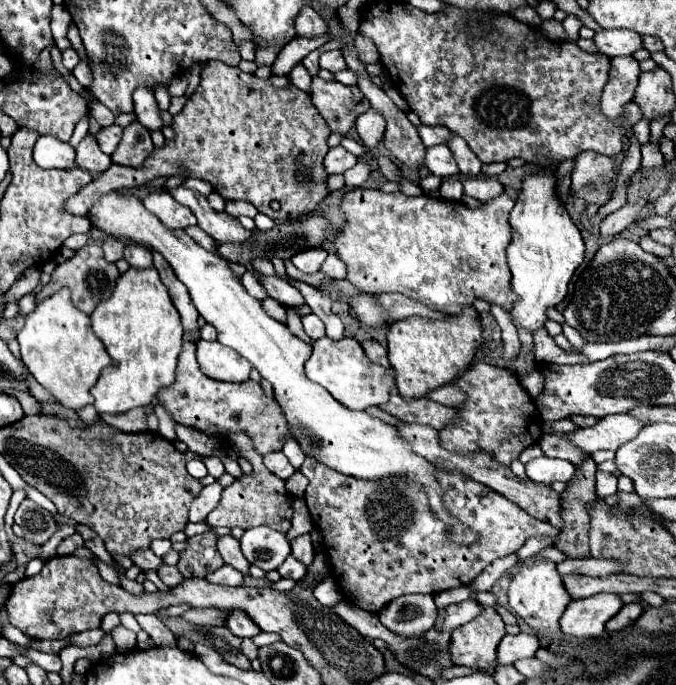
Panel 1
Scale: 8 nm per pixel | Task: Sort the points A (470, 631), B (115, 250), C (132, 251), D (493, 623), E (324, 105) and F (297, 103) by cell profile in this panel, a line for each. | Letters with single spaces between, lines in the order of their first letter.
A D
B
C
E
F

